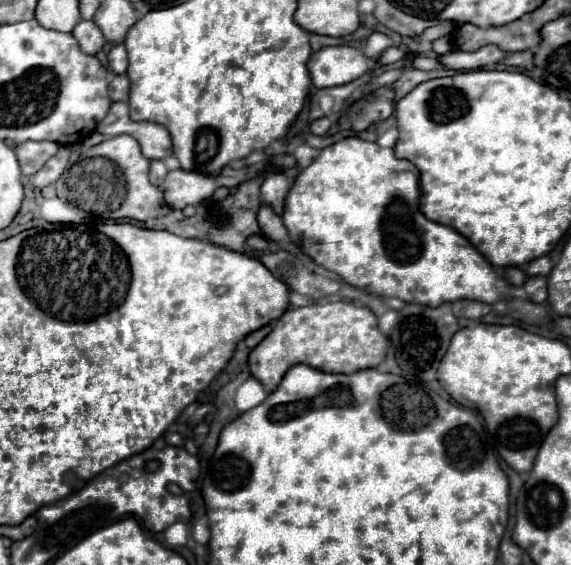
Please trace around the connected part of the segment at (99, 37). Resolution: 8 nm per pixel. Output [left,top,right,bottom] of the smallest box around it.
[73,21,105,53]

